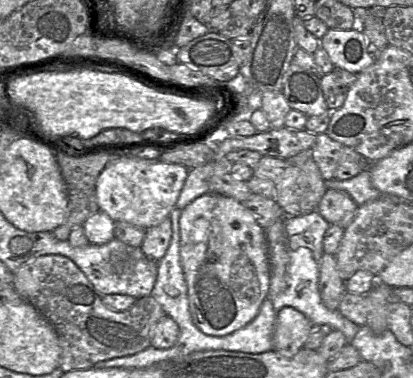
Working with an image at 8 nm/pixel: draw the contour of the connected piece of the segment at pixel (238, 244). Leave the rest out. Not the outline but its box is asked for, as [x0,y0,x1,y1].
[179,192,270,336]

